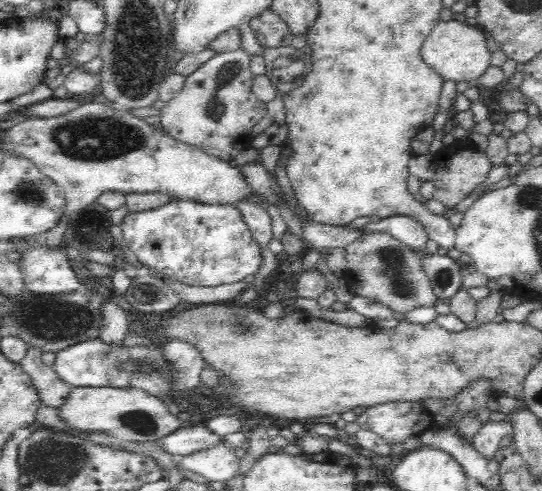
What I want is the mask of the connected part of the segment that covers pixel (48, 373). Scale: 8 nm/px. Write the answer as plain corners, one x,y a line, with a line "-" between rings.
28,345
21,367
24,368
37,389
41,403
48,407
60,407
70,391
70,384
66,384
55,372
53,366
47,366
42,361
42,351
39,347

